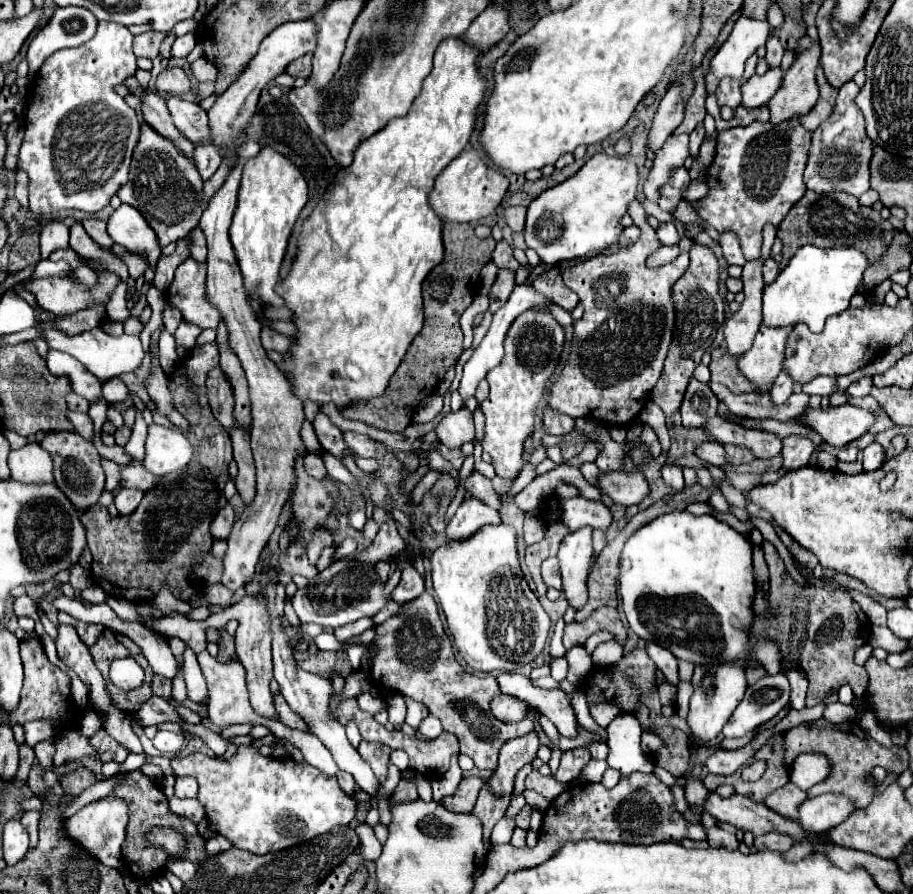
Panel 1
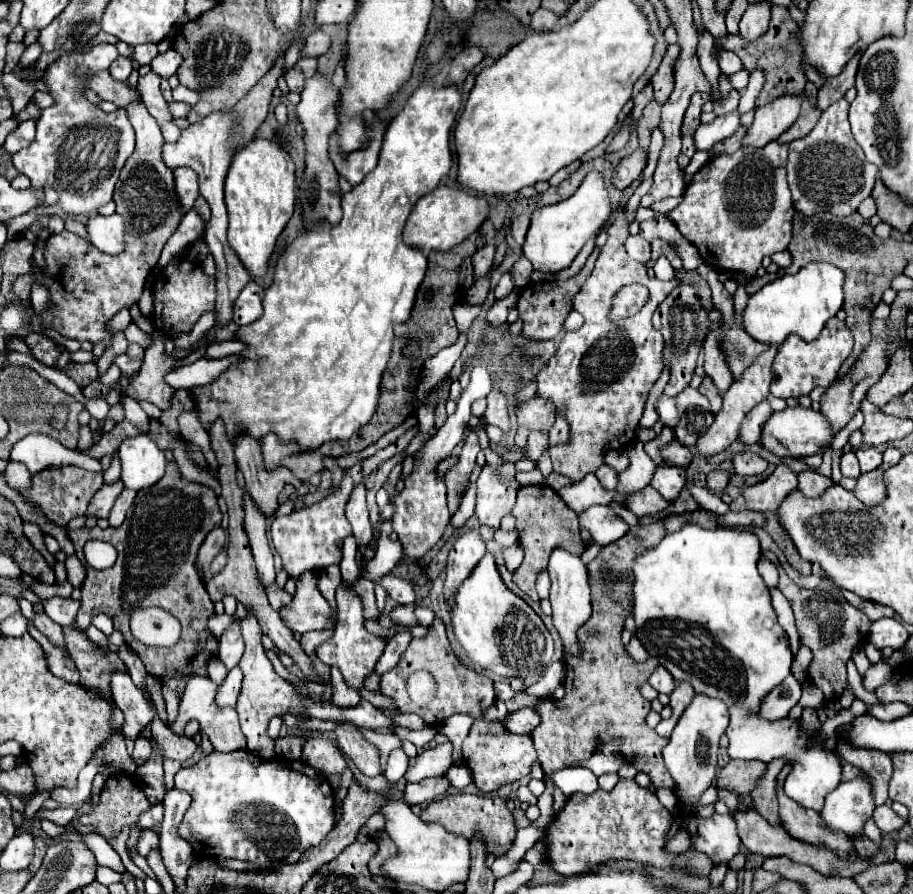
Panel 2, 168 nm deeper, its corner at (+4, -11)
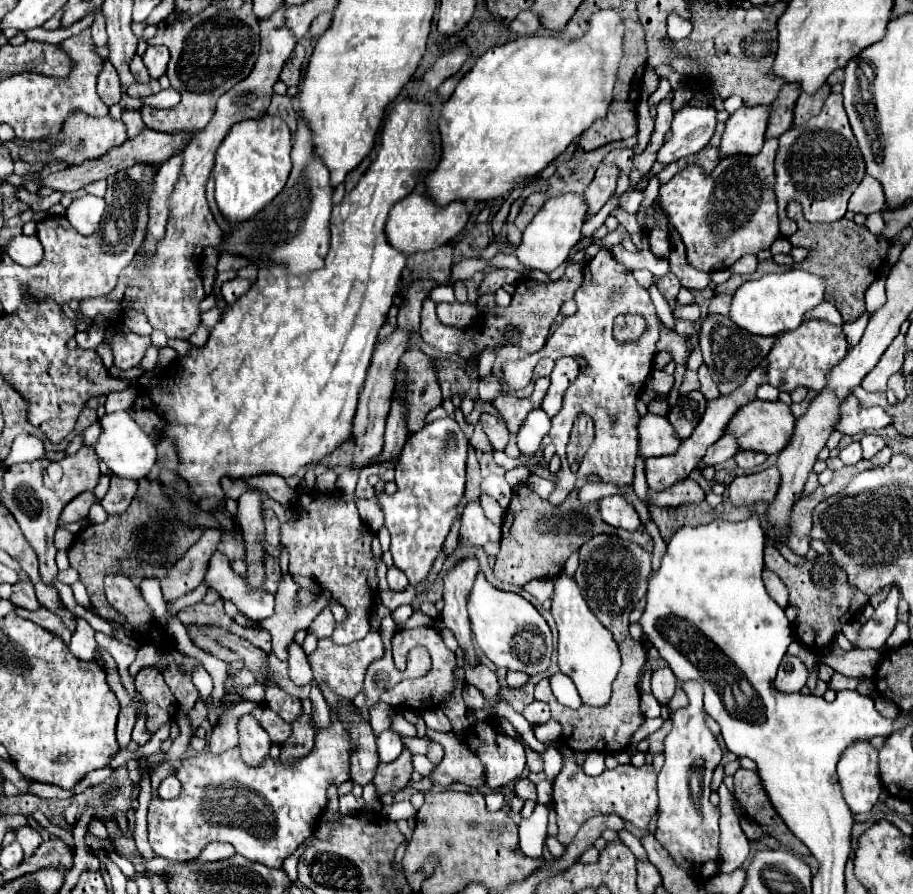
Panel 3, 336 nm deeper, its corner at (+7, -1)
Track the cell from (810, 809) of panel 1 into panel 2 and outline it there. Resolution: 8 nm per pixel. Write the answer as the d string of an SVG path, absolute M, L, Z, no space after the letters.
M865 780L841 782L827 798L825 808L819 812L827 828L845 834L855 834L871 818L875 810L871 786Z

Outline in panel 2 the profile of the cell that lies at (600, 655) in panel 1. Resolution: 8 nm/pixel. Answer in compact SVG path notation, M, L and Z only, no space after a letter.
M633 636L633 638L631 638L631 642L625 646L625 650L627 650L627 654L629 654L633 660L637 660L637 662L643 662L643 660L647 660L647 658L649 658L647 650L639 644L639 640L635 640L635 636Z

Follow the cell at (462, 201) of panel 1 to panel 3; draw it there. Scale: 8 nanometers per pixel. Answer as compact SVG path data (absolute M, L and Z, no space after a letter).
M412 192L390 210L386 220L386 240L406 256L412 252L428 252L452 242L464 230L466 222L468 222L466 204L452 202L448 204L448 208L438 208L426 194Z

